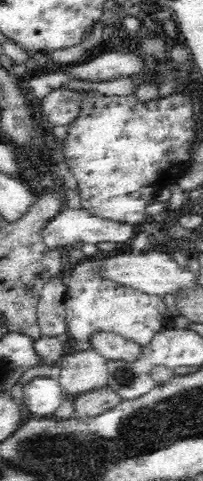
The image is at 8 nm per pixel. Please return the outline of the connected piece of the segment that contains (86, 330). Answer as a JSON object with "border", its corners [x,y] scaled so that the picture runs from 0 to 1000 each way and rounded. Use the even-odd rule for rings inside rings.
{"border":[[[483,530],[453,543],[384,551],[355,568],[355,588],[335,588],[335,605],[315,617],[325,634],[325,667],[335,667],[335,701],[355,709],[433,709],[473,696],[591,696],[601,705],[640,705],[690,717],[729,717],[768,692],[808,688],[847,676],[847,651],[828,647],[798,617],[729,617],[690,605],[640,605],[631,597],[522,588],[502,580],[463,580],[463,551],[483,551],[522,530]]]}

